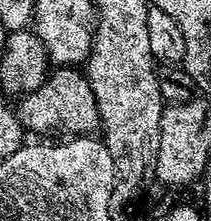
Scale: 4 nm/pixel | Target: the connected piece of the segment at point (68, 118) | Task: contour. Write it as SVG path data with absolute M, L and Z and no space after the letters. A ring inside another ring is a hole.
M74 66L55 67L38 89L32 90L17 101L16 111L27 133L54 132L57 128L67 128L70 134L90 134L100 124L92 86L85 71Z

